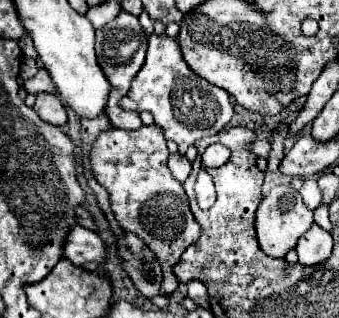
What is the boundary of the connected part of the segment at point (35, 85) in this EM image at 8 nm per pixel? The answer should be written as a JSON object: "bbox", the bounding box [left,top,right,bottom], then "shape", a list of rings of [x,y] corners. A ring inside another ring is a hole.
{"bbox":[23,68,55,94],"shape":[[[41,68],[33,78],[29,78],[29,80],[23,84],[23,88],[25,88],[29,94],[39,94],[39,92],[49,92],[49,94],[53,94],[53,92],[55,92],[55,84],[53,84],[53,80],[51,80],[51,76],[49,76],[49,72],[47,72],[45,68]]]}

